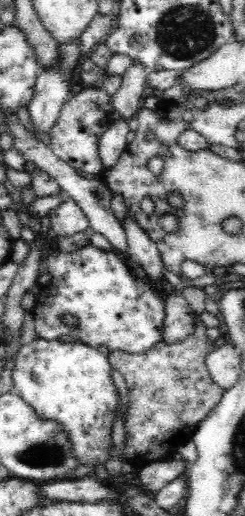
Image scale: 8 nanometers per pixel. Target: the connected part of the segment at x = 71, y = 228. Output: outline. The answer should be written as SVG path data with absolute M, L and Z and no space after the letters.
M67 197L53 211L49 212L50 228L56 238L66 238L72 234L78 234L89 226L84 211L78 207L74 199Z

